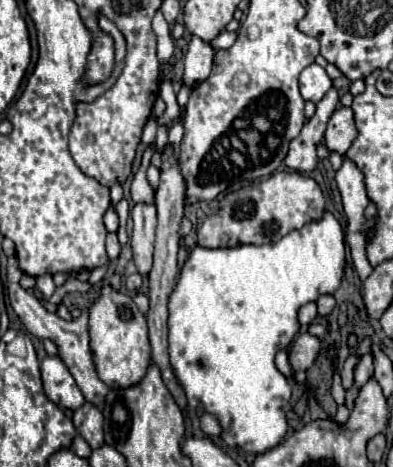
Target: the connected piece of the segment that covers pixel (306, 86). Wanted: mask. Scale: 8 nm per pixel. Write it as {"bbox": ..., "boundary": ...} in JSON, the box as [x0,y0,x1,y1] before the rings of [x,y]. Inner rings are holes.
{"bbox":[300,63,332,103],"boundary":[[[318,63],[308,65],[300,75],[300,93],[306,101],[318,103],[330,87],[332,87],[332,79],[326,75],[324,67],[320,67]]]}

